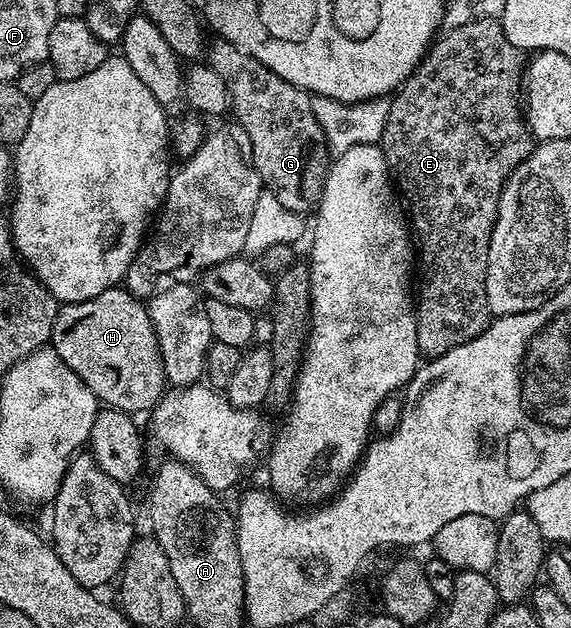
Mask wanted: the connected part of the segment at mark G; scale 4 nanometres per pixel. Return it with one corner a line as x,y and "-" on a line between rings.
216,40
213,46
211,43
207,47
206,62
214,72
218,72
218,76
222,76
222,84
226,84
231,117
243,128
246,136
250,136
252,167
258,172
266,190
272,193
279,204
282,204
282,208
288,209
290,213
304,216
307,215
307,210
308,213
315,211
320,204
322,188
328,175
330,153
328,142
324,139
322,128
311,107
313,95
282,80
278,72
266,68
266,64
254,60
254,56
223,40

